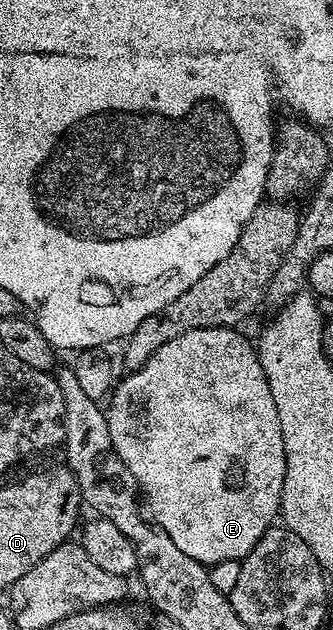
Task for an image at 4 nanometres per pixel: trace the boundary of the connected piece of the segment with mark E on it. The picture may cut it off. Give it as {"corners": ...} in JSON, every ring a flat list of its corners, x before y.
{"corners":[[215,326,194,328,190,332,182,332,182,336,174,336,174,340,162,344,162,348,158,348,158,352,154,352,154,356,150,356,142,368,125,373,125,378,115,383,110,394,112,403,106,406,112,447,118,456,122,456,122,464,130,468,134,480,140,485,141,495,146,499,147,513,154,519,155,525,164,530,170,540,174,540,181,552,186,552,186,556,209,568,219,562,243,560,268,531,268,527,277,521,286,472,286,452,282,444,282,424,278,424,278,408,274,408,274,396,270,396,270,384,266,384,257,347,253,343,251,346,240,332,231,326]]}

